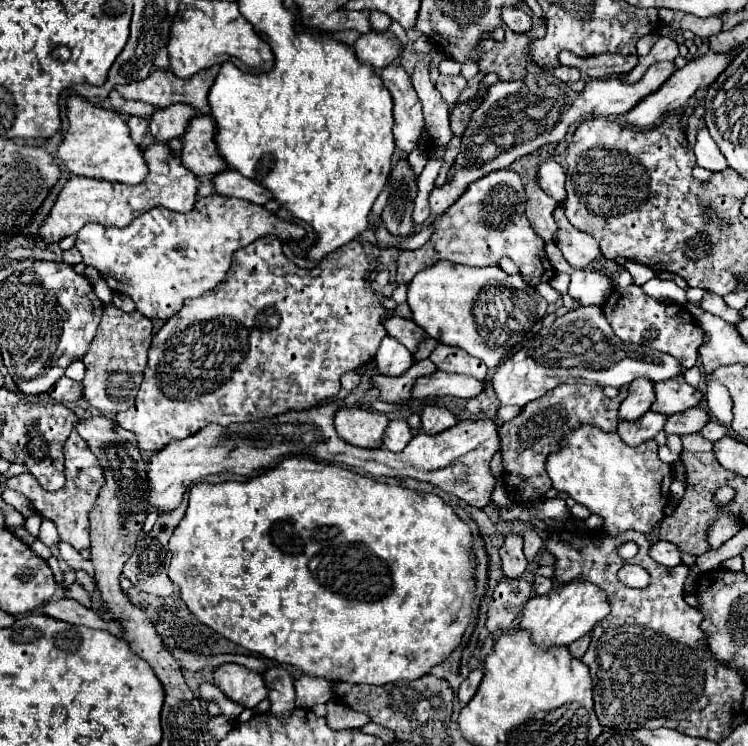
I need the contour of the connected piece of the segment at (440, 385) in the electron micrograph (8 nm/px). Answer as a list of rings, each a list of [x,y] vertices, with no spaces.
[[[435,371],[431,375],[419,377],[411,387],[411,399],[425,399],[429,395],[453,395],[461,399],[477,397],[483,385],[467,375],[449,375],[445,371]]]

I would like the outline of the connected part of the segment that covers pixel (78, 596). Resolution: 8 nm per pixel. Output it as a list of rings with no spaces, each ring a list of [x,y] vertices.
[[[73,583],[71,589],[65,593],[65,597],[71,597],[75,601],[79,601],[85,607],[91,607],[91,595],[87,593],[87,589],[81,583]]]

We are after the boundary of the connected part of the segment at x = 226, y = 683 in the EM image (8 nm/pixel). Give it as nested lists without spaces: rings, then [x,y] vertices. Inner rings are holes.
[[[223,663],[213,671],[213,683],[237,705],[253,709],[267,697],[267,687],[261,673],[255,673],[243,665]]]

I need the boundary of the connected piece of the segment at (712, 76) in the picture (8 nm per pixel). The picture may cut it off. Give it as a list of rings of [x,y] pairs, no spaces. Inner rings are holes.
[[[709,51],[709,53],[707,53],[705,57],[701,57],[701,59],[689,61],[683,69],[677,69],[677,71],[663,83],[663,87],[661,87],[659,91],[653,91],[653,93],[647,95],[645,99],[641,99],[633,109],[629,109],[629,111],[623,115],[623,119],[625,119],[627,123],[635,125],[635,127],[641,127],[641,129],[655,125],[655,123],[661,121],[667,113],[681,109],[681,107],[687,103],[687,99],[697,91],[697,87],[701,87],[701,85],[711,85],[711,83],[717,79],[717,75],[719,75],[727,65],[729,65],[729,55],[719,55],[719,53],[713,53],[713,51]]]

